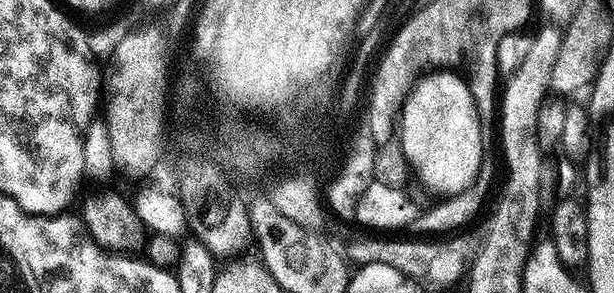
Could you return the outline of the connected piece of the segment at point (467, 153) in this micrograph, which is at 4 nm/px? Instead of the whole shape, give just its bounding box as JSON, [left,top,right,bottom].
[400,72,484,196]

